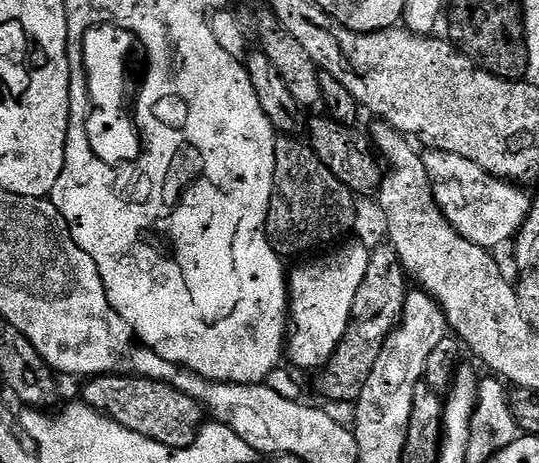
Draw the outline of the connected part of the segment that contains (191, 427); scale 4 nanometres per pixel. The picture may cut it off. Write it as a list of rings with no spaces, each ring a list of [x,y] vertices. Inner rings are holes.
[[[111,373],[90,377],[82,387],[81,402],[116,421],[126,429],[132,429],[144,437],[169,447],[187,447],[194,443],[204,423],[202,406],[188,393],[180,393],[167,383],[144,379],[133,373]]]

